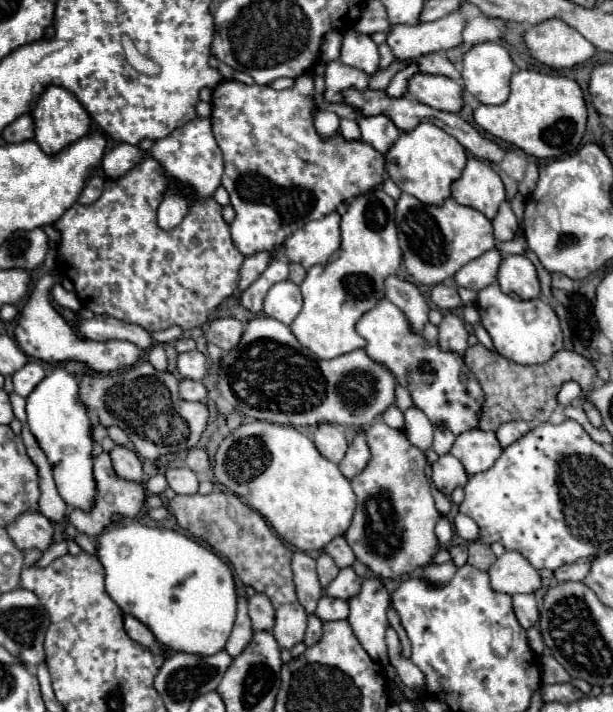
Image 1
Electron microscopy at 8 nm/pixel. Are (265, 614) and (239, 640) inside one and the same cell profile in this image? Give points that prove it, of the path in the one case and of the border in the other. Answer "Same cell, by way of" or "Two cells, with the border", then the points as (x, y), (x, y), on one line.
Two cells, with the border (248, 598), (248, 614), (251, 618), (252, 628), (254, 632)

